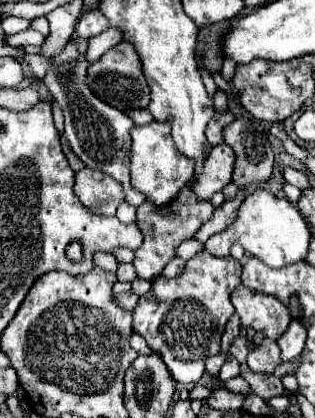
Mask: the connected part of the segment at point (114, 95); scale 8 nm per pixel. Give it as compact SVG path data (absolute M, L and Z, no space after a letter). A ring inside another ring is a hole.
M129 42L117 44L115 48L107 50L97 62L93 62L87 72L87 84L103 102L107 102L123 112L129 112L135 108L139 108L139 110L147 108L151 102L151 98L149 98L151 94L149 94L147 82L145 82L141 60L137 56L135 46L131 46Z

